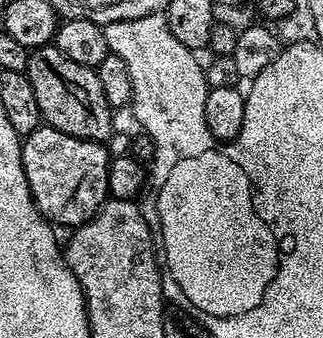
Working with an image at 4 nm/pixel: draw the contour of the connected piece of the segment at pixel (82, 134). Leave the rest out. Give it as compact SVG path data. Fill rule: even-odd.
M50 44L29 50L24 73L31 80L35 104L39 104L44 125L55 128L67 136L108 143L115 131L115 110L107 104L107 96L103 96L103 84L99 84L99 76L94 67L75 64L75 60L67 60L67 56L59 52L59 48Z

